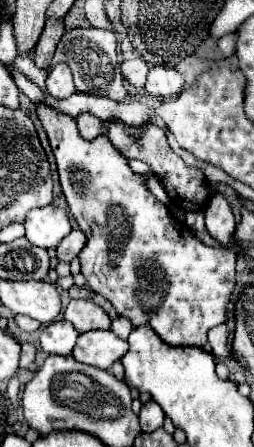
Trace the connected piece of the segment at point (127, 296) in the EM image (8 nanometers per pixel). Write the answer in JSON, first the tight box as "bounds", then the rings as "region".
{"bounds":[36,104,236,350],"region":[[[36,104],[36,112],[50,138],[68,208],[88,238],[86,248],[78,256],[82,276],[86,278],[88,286],[96,294],[108,298],[120,316],[128,318],[134,326],[150,326],[166,344],[210,350],[206,340],[208,330],[226,322],[228,318],[226,306],[236,284],[236,254],[232,250],[216,250],[202,244],[184,222],[180,224],[178,218],[166,210],[166,204],[158,202],[152,192],[140,184],[140,174],[130,170],[128,160],[116,152],[116,148],[112,148],[108,136],[102,134],[88,142],[78,134],[76,120],[72,116],[42,104]]]}

